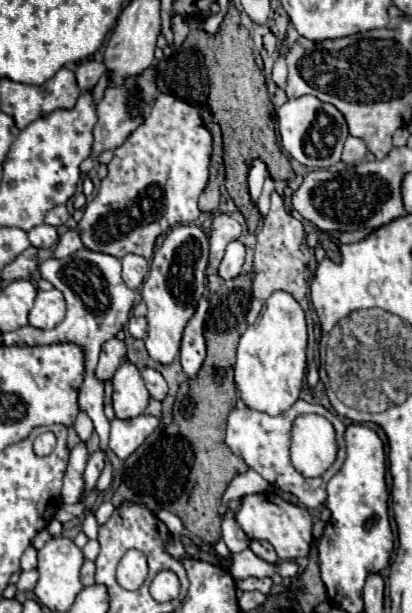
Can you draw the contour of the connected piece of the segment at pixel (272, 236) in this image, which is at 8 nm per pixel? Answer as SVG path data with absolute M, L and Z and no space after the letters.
M271 193L271 209L257 237L257 251L255 251L255 261L253 261L253 273L255 273L253 299L251 299L251 309L247 313L247 323L253 323L257 319L263 303L273 291L283 289L291 293L297 301L303 301L309 289L309 283L305 279L307 263L309 263L309 247L305 241L303 223L291 215L285 199L279 193Z

